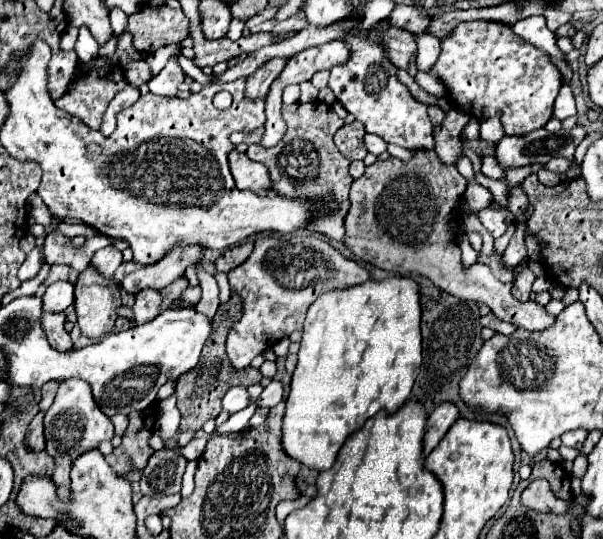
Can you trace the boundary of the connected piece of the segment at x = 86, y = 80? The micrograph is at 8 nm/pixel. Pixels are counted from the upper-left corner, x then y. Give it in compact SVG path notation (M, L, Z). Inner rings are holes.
M120 66L116 68L78 68L78 72L72 78L72 84L68 92L58 98L54 104L68 114L78 116L84 120L92 130L98 130L102 124L102 116L110 104L110 100L128 86L124 78L124 70ZM102 72L110 72L114 80L104 78Z

